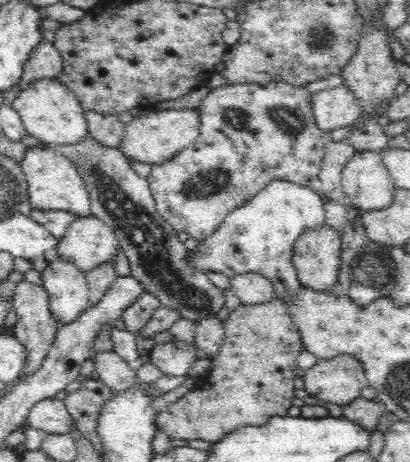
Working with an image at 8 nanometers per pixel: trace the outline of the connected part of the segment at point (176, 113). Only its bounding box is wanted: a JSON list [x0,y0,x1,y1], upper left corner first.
[119,108,199,165]

